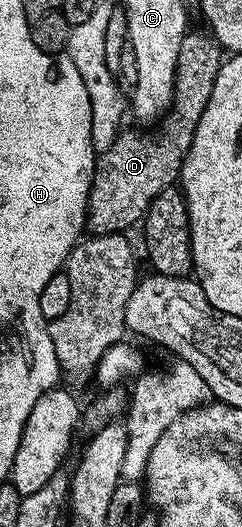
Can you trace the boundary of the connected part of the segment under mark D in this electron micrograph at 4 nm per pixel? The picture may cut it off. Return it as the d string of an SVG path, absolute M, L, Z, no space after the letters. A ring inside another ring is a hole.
M195 30L188 31L187 37L181 42L181 50L177 54L177 74L175 75L175 97L171 99L171 110L163 117L161 123L158 125L156 136L138 136L135 132L124 131L115 141L113 146L109 146L109 150L105 150L96 159L95 173L91 179L91 193L87 199L87 222L86 227L89 229L91 236L114 236L116 234L126 233L126 228L131 228L140 223L143 217L147 214L147 207L153 202L153 198L157 198L157 194L161 194L161 190L172 187L180 179L183 171L183 163L189 154L189 146L193 146L193 134L197 134L197 122L201 122L201 114L205 114L205 106L209 106L209 98L213 94L213 82L217 78L219 68L222 66L225 59L224 49L219 47L218 42L215 41L214 36L208 34L206 31L195 32Z

